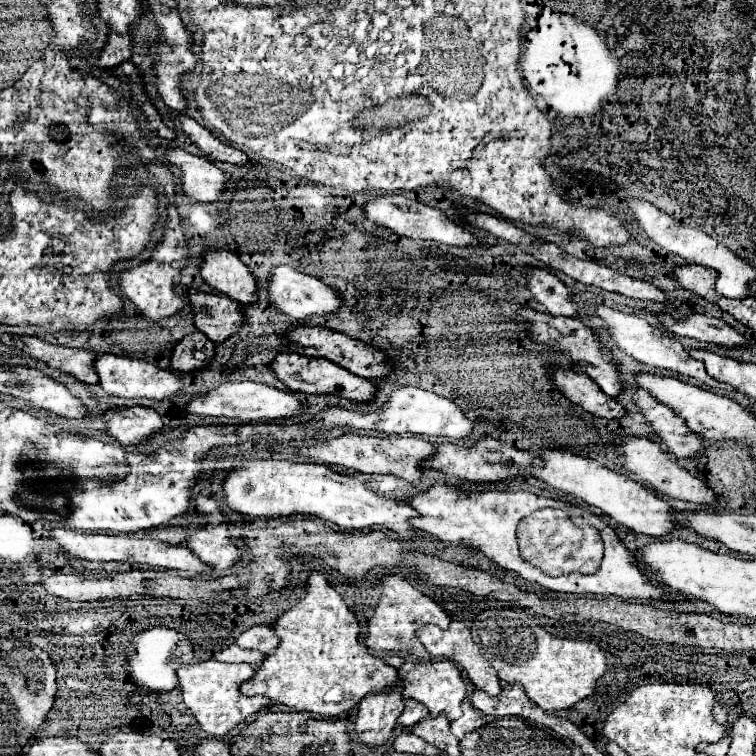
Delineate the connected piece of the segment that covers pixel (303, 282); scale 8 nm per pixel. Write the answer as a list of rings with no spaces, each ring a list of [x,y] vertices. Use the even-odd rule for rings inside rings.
[[[276,265],[272,267],[270,279],[268,279],[268,297],[270,305],[280,309],[282,313],[294,317],[294,319],[306,319],[310,315],[326,315],[326,313],[336,313],[340,307],[340,295],[326,287],[320,279],[304,275],[290,265]]]

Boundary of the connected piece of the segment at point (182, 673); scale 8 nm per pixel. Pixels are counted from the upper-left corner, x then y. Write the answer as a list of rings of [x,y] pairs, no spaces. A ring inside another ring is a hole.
[[[214,659],[200,661],[194,665],[184,665],[178,669],[178,677],[182,681],[182,691],[184,691],[184,703],[210,737],[218,737],[218,739],[224,737],[234,725],[242,721],[250,721],[254,713],[258,713],[262,707],[270,703],[264,695],[256,695],[256,697],[240,695],[238,685],[250,679],[254,673],[256,667],[250,663],[220,663]]]

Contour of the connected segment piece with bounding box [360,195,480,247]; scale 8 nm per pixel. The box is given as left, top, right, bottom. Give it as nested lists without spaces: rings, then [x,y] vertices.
[[[382,195],[382,197],[372,197],[370,201],[360,205],[362,215],[376,225],[388,227],[390,231],[394,231],[396,235],[404,235],[404,237],[412,237],[412,239],[432,239],[432,241],[440,241],[446,245],[480,245],[478,239],[464,231],[452,217],[448,217],[444,211],[428,207],[416,199],[406,199],[404,195]]]

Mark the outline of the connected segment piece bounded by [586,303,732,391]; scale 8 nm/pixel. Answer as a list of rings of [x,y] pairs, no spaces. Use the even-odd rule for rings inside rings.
[[[586,303],[586,313],[598,317],[598,319],[606,325],[606,333],[610,335],[612,343],[618,345],[618,347],[620,347],[622,351],[626,351],[628,355],[632,355],[636,361],[646,363],[646,365],[650,365],[650,367],[670,369],[670,371],[676,371],[676,373],[694,377],[694,379],[698,379],[700,383],[704,383],[704,385],[708,385],[708,387],[714,387],[714,389],[732,391],[732,387],[714,381],[714,379],[706,373],[704,363],[692,359],[692,357],[688,355],[688,351],[686,351],[672,335],[668,335],[666,331],[662,331],[662,329],[654,327],[652,323],[648,323],[646,317],[642,317],[642,315],[632,315],[632,313],[622,313],[622,311],[616,311],[616,309],[612,309],[612,307],[596,305],[596,303]]]

